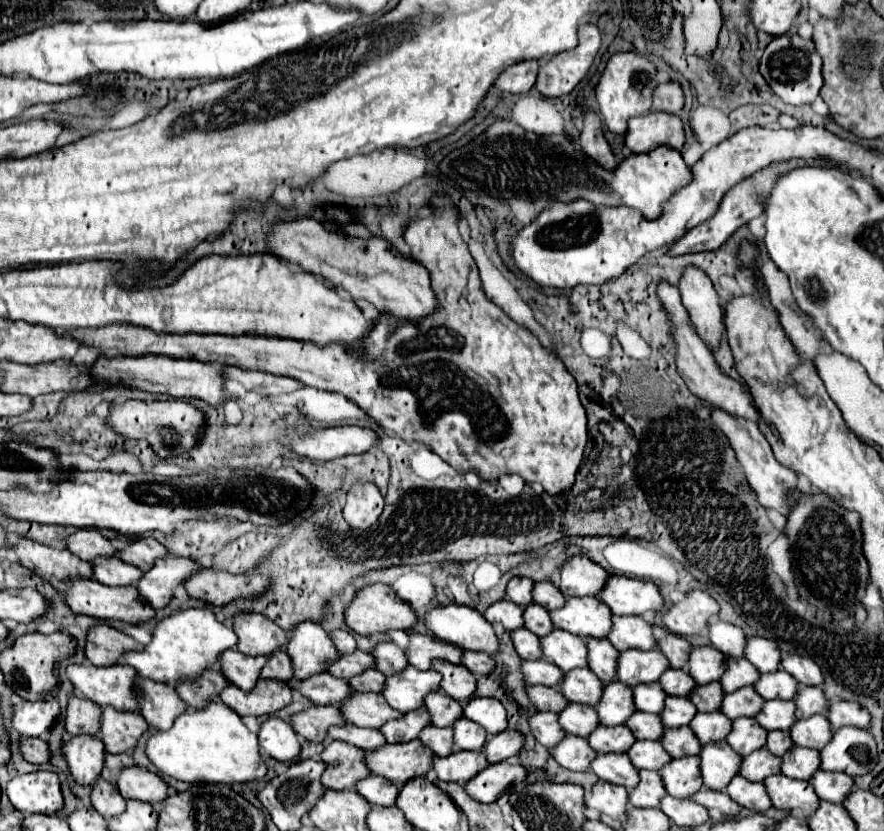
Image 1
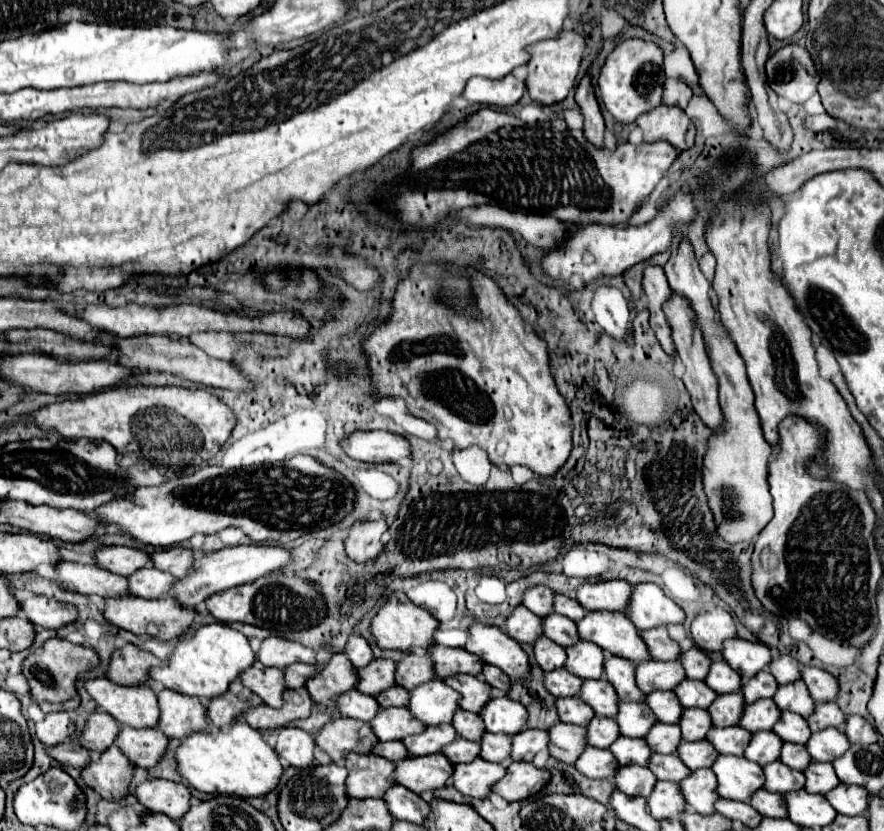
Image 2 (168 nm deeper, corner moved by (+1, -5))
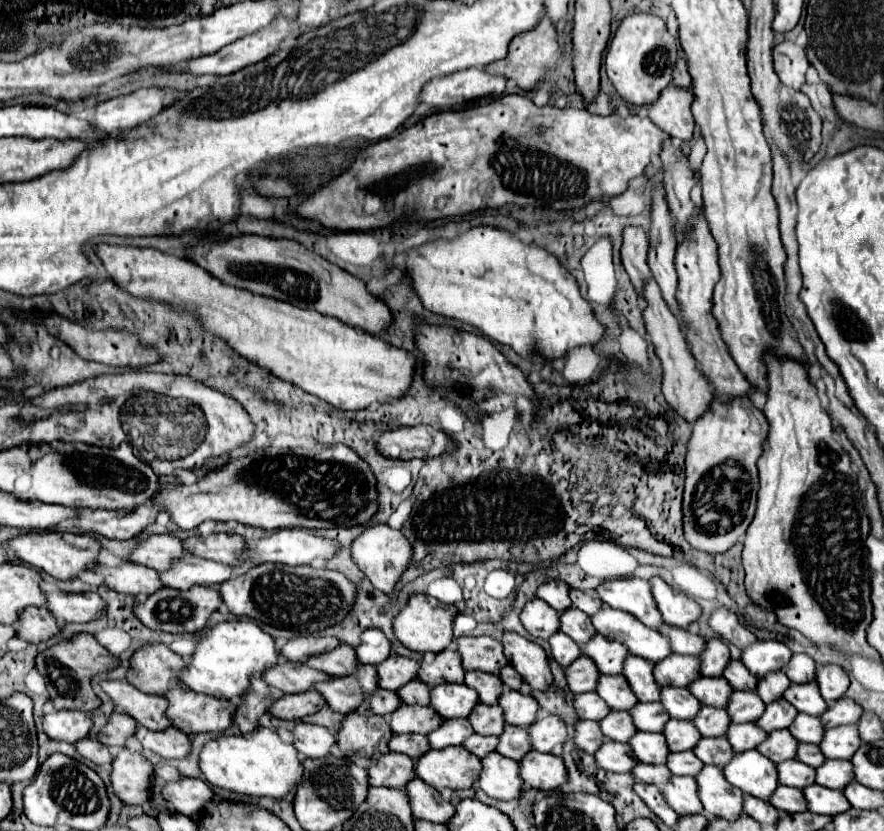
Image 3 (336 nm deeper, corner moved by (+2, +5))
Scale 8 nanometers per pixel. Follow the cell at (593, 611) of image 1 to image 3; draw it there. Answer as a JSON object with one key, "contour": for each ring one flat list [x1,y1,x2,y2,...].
{"contour":[[605,606,599,614,591,616,591,622,599,634,629,646,631,654,635,656,659,662,667,658,667,654,671,654,671,646,667,638,659,634,659,630,643,626,643,622,623,610]]}

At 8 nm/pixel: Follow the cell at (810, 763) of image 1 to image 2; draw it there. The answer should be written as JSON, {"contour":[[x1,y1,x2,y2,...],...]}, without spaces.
{"contour":[[824,762,808,764,808,768,804,770,804,776,806,776,806,786,804,788,808,792,816,792,816,794,826,794,836,784,840,784,832,764,824,764]]}

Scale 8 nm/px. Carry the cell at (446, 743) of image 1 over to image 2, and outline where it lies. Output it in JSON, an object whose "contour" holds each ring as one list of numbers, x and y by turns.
{"contour":[[456,736,454,742,446,744,442,748,442,754,452,762,452,764,460,764,460,762,470,762,478,756,480,752,480,746,476,742,470,742,470,740,464,740,460,736]]}

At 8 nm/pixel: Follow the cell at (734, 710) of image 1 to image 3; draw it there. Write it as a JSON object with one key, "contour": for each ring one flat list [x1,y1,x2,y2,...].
{"contour":[[777,700,773,704,767,704,765,714,757,720,757,726,761,726,765,732,783,730,791,726,795,716,797,716,797,710,787,700]]}

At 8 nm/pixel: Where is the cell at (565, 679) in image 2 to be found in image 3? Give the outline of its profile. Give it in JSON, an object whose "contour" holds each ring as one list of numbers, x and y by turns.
{"contour":[[577,658,571,666,565,668,567,674,567,684,575,694,581,692,591,692,595,690,597,682,599,682,599,672,595,670,595,662,591,662,591,658]]}

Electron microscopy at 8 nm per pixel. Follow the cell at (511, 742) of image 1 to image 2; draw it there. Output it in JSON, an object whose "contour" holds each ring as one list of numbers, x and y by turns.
{"contour":[[522,730,512,736,512,752,510,760,524,760,532,762,532,758,544,750,548,744,548,732,546,730]]}

